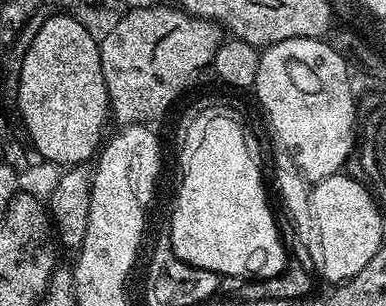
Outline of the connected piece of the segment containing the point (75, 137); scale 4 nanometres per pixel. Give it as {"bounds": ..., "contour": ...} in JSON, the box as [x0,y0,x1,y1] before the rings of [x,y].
{"bounds":[16,19,111,168],"contour":[[[55,19],[49,21],[45,25],[45,30],[39,34],[37,42],[32,48],[28,48],[23,53],[23,64],[20,68],[19,86],[16,93],[16,101],[18,100],[18,110],[22,113],[22,122],[26,125],[26,130],[30,133],[30,142],[38,149],[37,156],[39,159],[47,162],[53,162],[59,168],[81,167],[86,164],[90,158],[93,159],[99,153],[100,147],[103,145],[104,137],[102,133],[106,130],[106,118],[108,122],[108,115],[111,113],[110,97],[106,91],[104,84],[104,72],[100,64],[100,42],[94,39],[91,35],[86,35],[86,31],[82,30],[81,26],[74,25],[74,22],[67,21],[66,19]]]}

